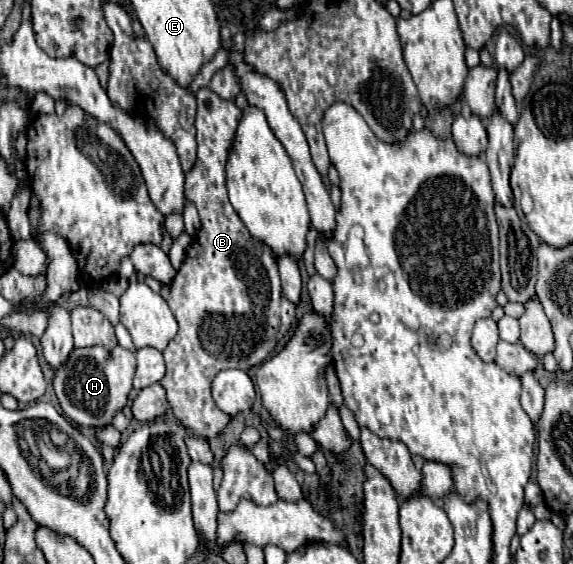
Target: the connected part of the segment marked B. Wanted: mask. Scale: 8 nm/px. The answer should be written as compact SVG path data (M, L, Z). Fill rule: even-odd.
M203 87L195 93L197 97L197 161L191 171L185 175L185 199L195 203L201 219L201 227L197 231L197 239L191 245L183 269L177 271L171 283L169 307L175 313L179 323L177 335L169 341L163 351L165 357L165 377L161 379L161 387L167 393L167 401L175 413L175 417L191 429L195 435L205 439L215 439L223 433L223 429L231 423L231 415L223 413L211 397L211 383L215 375L223 369L251 369L269 357L275 343L285 337L293 319L295 305L281 295L281 281L277 271L277 259L269 245L251 237L239 215L233 211L227 199L225 187L225 171L223 163L227 163L227 147L231 147L231 131L235 131L235 123L239 123L239 107L233 101L225 101L215 95L209 87Z

